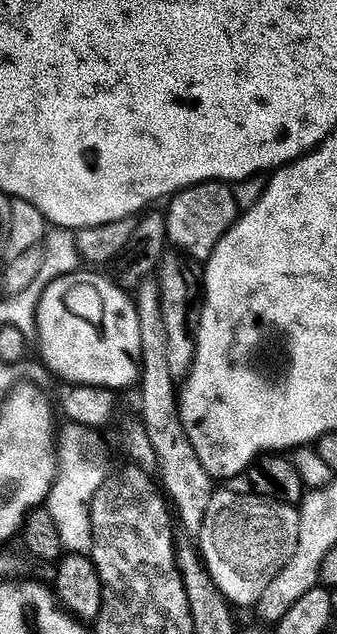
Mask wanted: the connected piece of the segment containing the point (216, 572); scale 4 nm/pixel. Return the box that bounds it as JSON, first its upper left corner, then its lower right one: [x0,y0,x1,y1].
[197,489,301,608]

